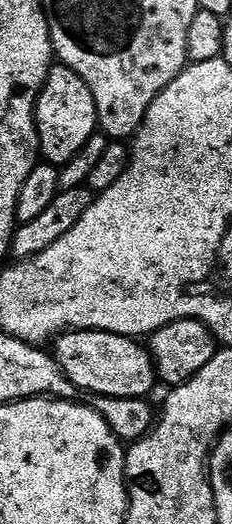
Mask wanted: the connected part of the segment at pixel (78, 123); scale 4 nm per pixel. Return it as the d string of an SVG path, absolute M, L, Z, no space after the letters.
M57 63L50 69L45 86L37 97L37 134L41 140L40 156L50 165L63 167L92 137L98 136L97 104L95 95L91 95L91 87L83 83L83 79L75 71Z

